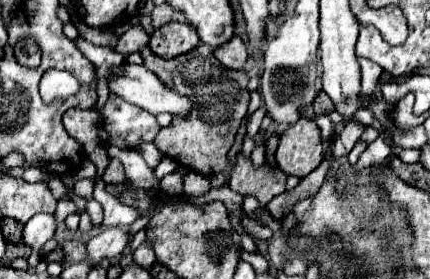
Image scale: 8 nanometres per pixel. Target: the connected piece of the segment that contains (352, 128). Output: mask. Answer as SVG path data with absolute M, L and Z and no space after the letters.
M347 121L347 123L343 125L343 129L341 129L341 137L339 137L339 139L341 139L341 143L345 145L347 151L353 149L353 145L361 139L363 131L365 131L365 125L359 123L359 121Z

